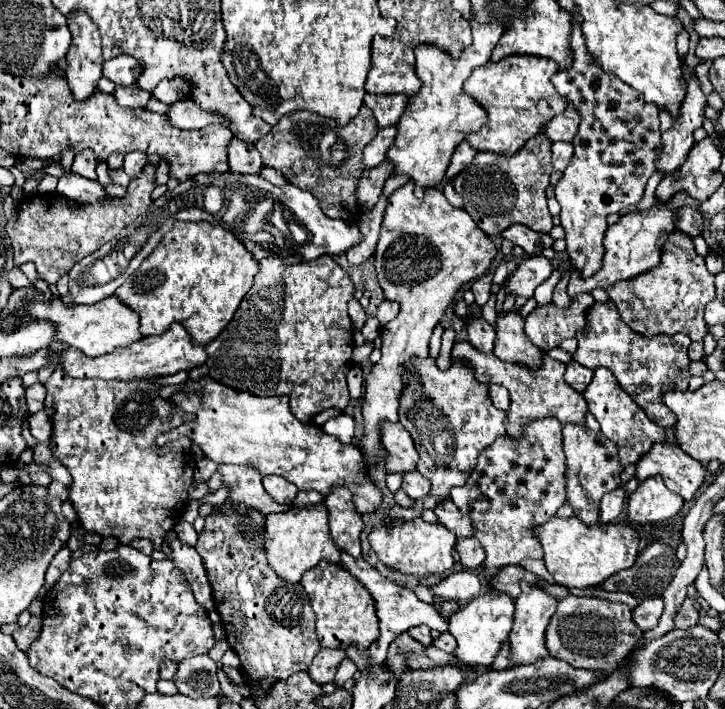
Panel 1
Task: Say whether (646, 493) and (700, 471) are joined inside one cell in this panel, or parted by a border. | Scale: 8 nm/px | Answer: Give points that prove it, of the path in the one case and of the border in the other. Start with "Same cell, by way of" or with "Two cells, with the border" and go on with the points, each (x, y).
Two cells, with the border (641, 481), (651, 476), (661, 476), (665, 486), (671, 492), (679, 494), (685, 504)

